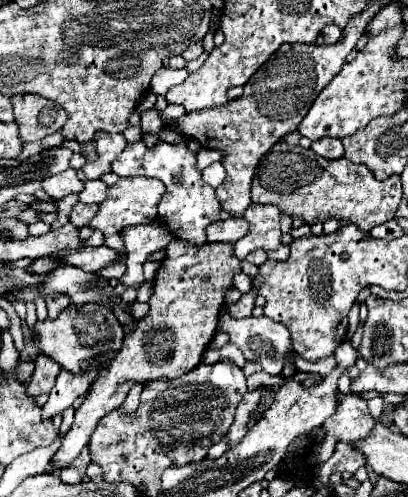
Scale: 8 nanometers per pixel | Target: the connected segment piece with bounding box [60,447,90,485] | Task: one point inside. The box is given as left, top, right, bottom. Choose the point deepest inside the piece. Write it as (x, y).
(74, 473)

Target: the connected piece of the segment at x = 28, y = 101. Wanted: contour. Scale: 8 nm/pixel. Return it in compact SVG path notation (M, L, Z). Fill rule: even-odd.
M14 95L10 97L14 107L14 121L20 127L24 143L40 141L50 133L56 133L66 123L66 113L54 101L40 95Z

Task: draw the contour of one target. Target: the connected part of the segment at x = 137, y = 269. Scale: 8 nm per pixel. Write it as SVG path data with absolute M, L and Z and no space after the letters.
M146 223L123 229L121 232L126 247L126 275L120 279L126 287L144 283L143 264L146 257L160 251L172 239L172 233L163 223Z

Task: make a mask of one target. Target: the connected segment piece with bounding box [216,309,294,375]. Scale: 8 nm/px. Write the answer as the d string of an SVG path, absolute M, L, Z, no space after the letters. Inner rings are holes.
M226 309L220 311L218 317L218 329L216 333L228 333L230 343L234 343L248 361L260 361L264 371L270 375L280 375L282 373L282 363L286 353L294 353L288 329L282 323L276 323L268 317L244 317L244 319L234 319Z

